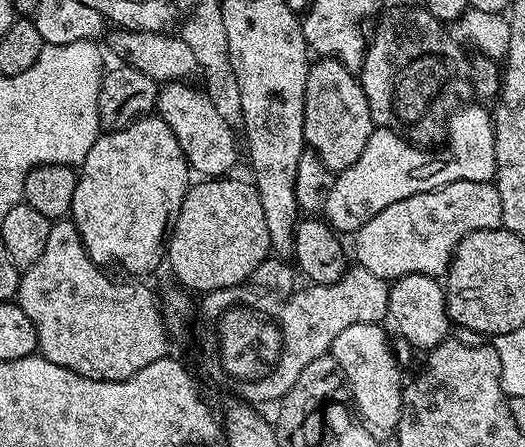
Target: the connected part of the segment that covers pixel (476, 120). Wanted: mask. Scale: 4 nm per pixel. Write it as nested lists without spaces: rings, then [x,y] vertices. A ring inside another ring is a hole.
[[[467,104],[455,111],[447,123],[445,145],[436,152],[415,146],[394,130],[376,128],[371,131],[365,152],[357,156],[349,168],[338,171],[329,192],[325,221],[336,232],[360,230],[377,212],[405,200],[461,180],[491,182],[495,177],[495,123],[492,111],[483,106]]]

